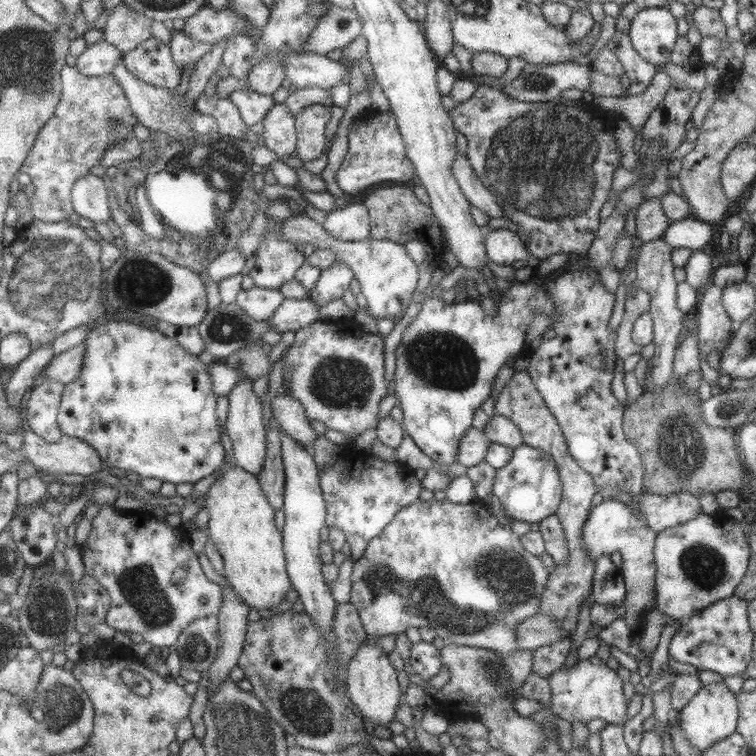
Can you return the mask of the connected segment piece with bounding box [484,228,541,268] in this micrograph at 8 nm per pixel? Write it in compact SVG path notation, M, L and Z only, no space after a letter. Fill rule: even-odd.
M493 229L485 231L484 245L486 258L495 264L509 265L515 260L525 260L526 266L536 268L540 259L536 259L527 252L519 236L508 229Z

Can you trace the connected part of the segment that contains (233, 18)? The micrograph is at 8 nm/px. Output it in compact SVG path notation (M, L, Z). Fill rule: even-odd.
M207 4L183 21L182 30L197 42L216 43L228 37L237 25L246 25L251 20L231 8L216 10Z

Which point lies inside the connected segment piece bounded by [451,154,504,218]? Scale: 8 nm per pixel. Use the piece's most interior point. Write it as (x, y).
(476, 193)

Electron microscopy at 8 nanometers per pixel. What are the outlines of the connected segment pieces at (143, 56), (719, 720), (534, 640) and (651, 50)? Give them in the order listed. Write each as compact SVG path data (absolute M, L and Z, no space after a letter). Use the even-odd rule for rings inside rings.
M151 37L124 55L124 63L135 76L158 87L174 90L181 84L180 67L176 63L172 46Z
M721 678L713 683L701 685L695 696L679 710L680 725L689 739L690 745L698 750L700 754L713 742L720 741L723 737L728 737L736 731L738 708L733 692L727 689Z
M537 613L516 626L518 650L535 650L539 646L549 646L561 638L558 624L547 613Z
M648 7L637 11L630 18L628 32L633 50L643 60L663 66L669 62L670 52L676 41L675 18L668 7Z

